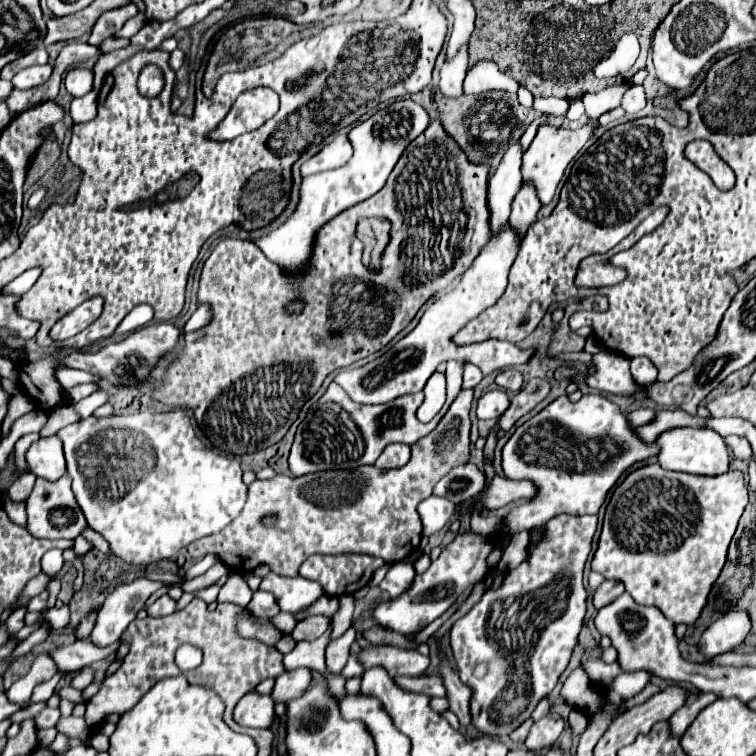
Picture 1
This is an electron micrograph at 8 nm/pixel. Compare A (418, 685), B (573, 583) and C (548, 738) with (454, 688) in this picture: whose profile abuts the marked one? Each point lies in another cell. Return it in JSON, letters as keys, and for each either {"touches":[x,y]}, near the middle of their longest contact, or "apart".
{"A":{"touches":[443,684]},"B":{"touches":[470,694]},"C":"apart"}

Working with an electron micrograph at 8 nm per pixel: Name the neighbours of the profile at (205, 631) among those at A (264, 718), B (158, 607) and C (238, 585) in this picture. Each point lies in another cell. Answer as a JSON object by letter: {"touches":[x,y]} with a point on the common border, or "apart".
{"A":{"touches":[241,699]},"B":{"touches":[160,617]},"C":{"touches":[232,603]}}

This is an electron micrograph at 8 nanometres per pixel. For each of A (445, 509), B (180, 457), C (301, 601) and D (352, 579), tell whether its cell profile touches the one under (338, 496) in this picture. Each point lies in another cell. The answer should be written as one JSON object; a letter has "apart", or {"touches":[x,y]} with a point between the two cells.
{"A":{"touches":[418,513]},"B":{"touches":[225,525]},"C":{"touches":[283,575]},"D":{"touches":[341,553]}}

